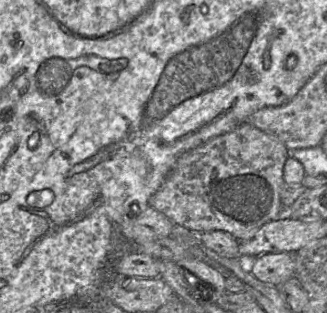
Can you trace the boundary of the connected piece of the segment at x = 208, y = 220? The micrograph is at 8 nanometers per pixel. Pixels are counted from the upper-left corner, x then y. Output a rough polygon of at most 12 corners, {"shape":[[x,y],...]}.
{"shape":[[247,121],[182,154],[149,205],[238,241],[279,220],[289,151]]}

